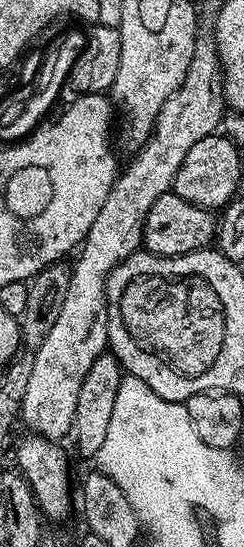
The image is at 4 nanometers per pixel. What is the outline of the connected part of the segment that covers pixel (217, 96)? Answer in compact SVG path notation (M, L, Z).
M206 25L199 26L198 36L196 37L196 49L192 53L192 65L188 65L188 77L184 77L184 85L180 85L180 89L176 89L176 93L172 93L172 97L168 97L168 101L164 101L164 109L160 109L160 113L154 122L154 132L150 134L150 140L138 151L138 154L129 160L130 164L125 164L124 170L115 179L112 189L108 193L104 206L100 209L100 214L96 216L96 221L92 221L92 229L88 229L85 239L80 244L80 250L77 252L78 260L73 260L70 280L68 281L68 293L64 297L64 306L61 307L60 313L57 314L57 320L53 323L52 329L48 332L48 337L44 339L44 343L40 345L40 349L35 351L36 361L33 362L32 373L29 374L29 382L25 388L23 399L21 422L26 422L25 430L27 432L39 435L45 439L62 441L73 432L74 418L76 417L76 400L80 398L80 385L84 385L84 377L88 377L88 369L92 369L92 365L96 365L96 361L107 350L108 347L108 305L106 304L106 278L112 273L112 269L116 269L116 265L123 263L127 257L133 255L135 251L142 247L142 226L148 217L148 209L152 209L152 204L156 202L156 197L167 194L173 188L174 178L176 177L176 169L180 169L180 164L184 161L184 157L192 149L192 145L196 145L196 141L204 141L204 137L215 134L219 130L218 127L222 123L222 114L227 114L228 104L226 102L226 94L222 92L222 66L218 60L218 50L214 44L214 37L211 28Z

